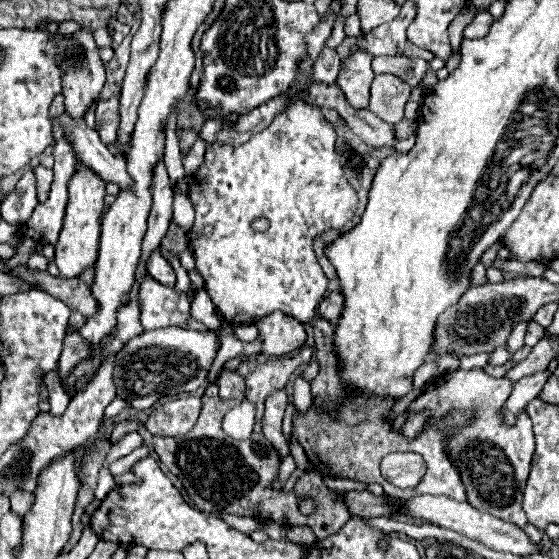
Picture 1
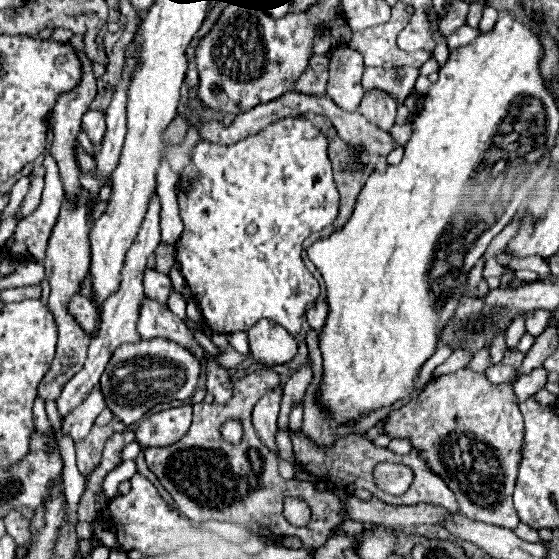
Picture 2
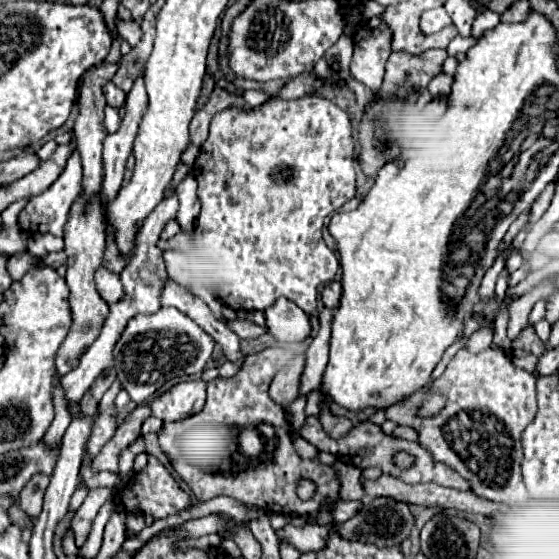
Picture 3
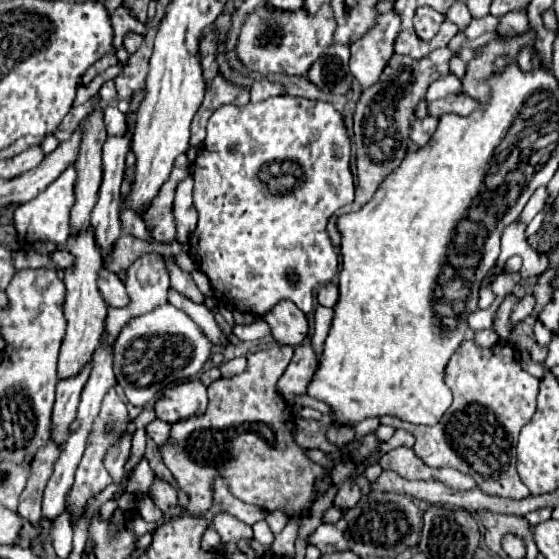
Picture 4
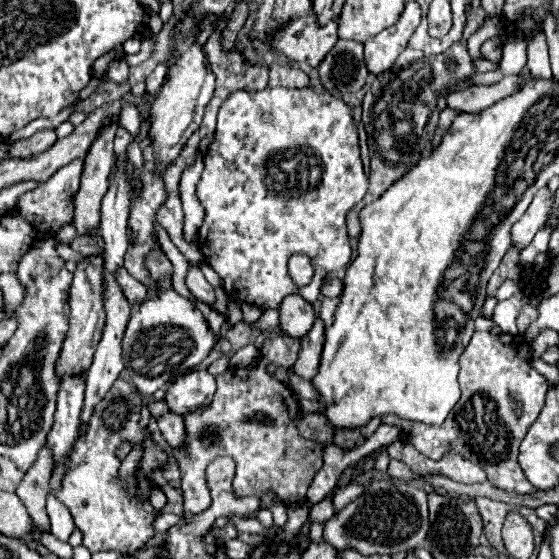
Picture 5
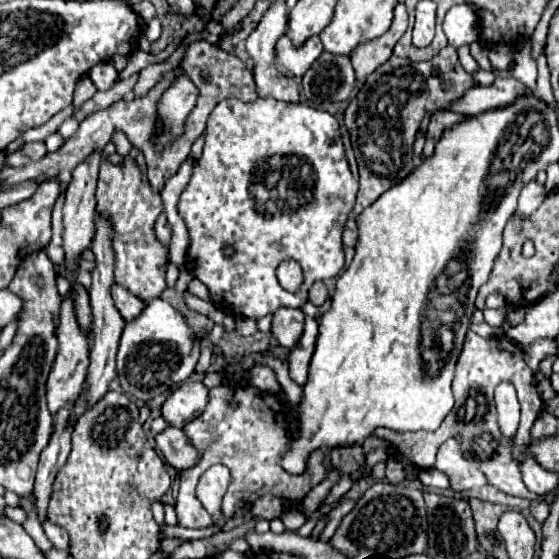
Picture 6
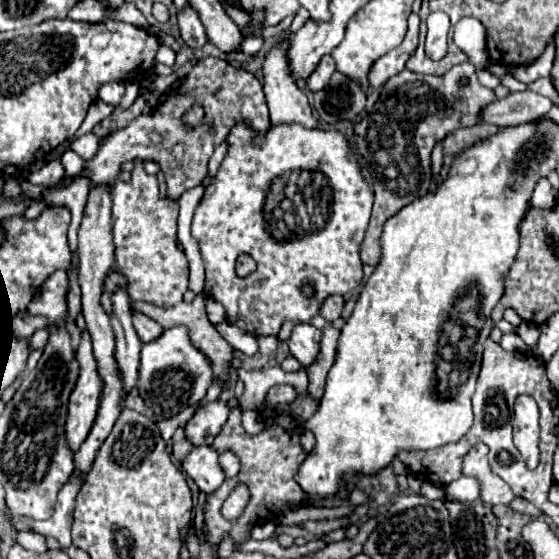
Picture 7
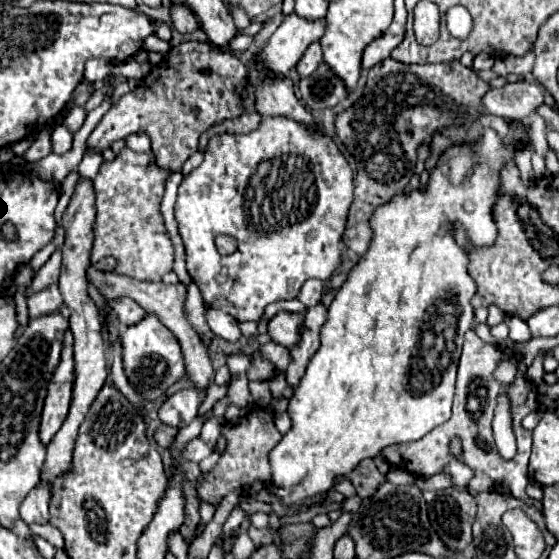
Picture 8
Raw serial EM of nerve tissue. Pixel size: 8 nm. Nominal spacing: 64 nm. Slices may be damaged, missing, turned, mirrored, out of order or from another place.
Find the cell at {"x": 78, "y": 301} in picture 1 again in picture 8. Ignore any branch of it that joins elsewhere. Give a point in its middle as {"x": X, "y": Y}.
{"x": 130, "y": 314}

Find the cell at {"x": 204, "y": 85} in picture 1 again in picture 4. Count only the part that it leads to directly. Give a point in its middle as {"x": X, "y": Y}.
{"x": 271, "y": 44}

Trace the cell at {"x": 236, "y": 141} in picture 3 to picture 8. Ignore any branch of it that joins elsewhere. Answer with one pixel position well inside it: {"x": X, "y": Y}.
{"x": 284, "y": 192}

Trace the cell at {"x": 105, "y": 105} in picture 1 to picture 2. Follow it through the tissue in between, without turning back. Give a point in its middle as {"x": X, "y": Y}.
{"x": 94, "y": 123}

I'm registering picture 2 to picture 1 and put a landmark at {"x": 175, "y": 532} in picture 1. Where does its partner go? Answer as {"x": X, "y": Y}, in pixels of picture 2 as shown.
{"x": 168, "y": 539}

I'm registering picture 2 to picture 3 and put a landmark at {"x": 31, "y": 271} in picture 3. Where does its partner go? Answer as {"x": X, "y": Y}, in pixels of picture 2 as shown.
{"x": 12, "y": 303}

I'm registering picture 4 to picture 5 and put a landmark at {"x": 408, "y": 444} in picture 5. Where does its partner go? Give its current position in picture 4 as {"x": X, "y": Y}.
{"x": 403, "y": 450}

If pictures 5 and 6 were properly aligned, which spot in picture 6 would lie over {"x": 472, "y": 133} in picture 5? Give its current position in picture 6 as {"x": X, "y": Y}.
{"x": 460, "y": 138}

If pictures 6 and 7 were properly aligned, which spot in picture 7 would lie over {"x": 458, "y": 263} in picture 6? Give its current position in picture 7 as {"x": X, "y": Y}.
{"x": 475, "y": 275}

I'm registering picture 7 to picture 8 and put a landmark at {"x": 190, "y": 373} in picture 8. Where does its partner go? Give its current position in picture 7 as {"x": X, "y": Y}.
{"x": 210, "y": 391}

